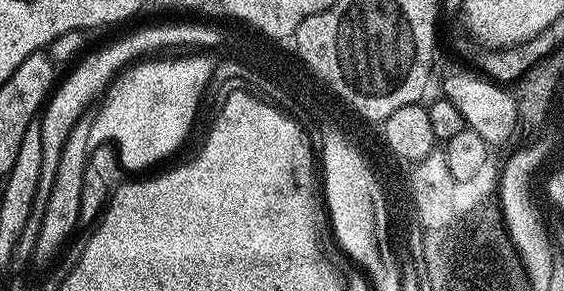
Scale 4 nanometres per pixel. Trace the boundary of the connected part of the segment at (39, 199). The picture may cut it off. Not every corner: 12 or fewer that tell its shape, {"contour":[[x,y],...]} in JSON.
{"contour":[[153,27],[86,52],[39,117],[42,171],[17,241],[32,254],[59,155],[114,77],[157,45]]}

